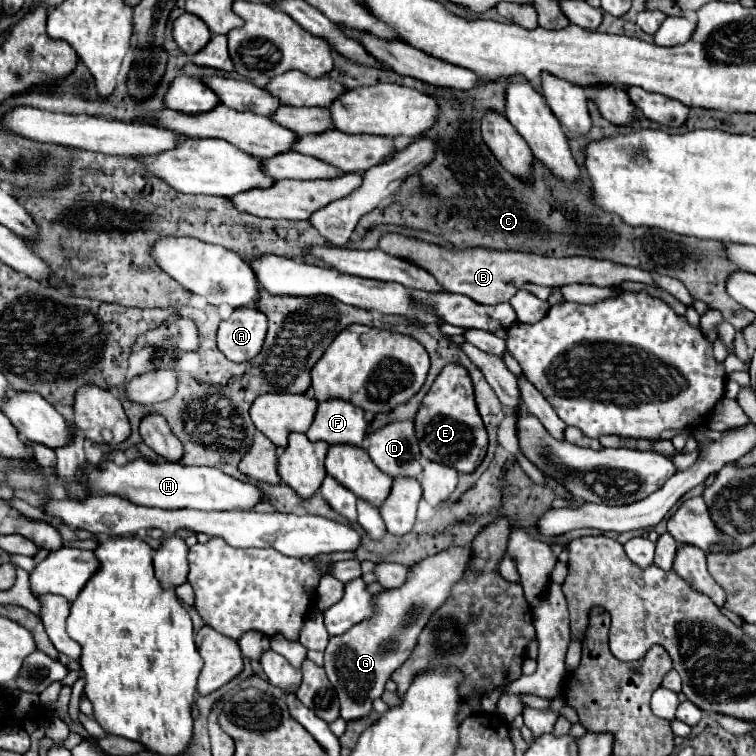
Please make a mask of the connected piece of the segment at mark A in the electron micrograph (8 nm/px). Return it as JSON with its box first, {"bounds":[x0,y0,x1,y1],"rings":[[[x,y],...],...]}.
{"bounds":[218,308,266,362],"rings":[[[236,308],[218,328],[218,348],[232,362],[252,360],[266,338],[266,316],[256,308]]]}

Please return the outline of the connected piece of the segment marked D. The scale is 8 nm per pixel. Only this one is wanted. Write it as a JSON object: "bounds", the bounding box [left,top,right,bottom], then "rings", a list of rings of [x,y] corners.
{"bounds":[364,420,422,478],"rings":[[[412,420],[394,422],[378,432],[368,434],[364,450],[370,454],[372,462],[392,478],[420,478],[422,474],[420,450]]]}

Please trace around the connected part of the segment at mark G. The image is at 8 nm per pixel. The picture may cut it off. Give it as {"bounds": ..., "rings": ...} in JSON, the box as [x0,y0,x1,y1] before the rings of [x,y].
{"bounds":[324,546,470,720],"rings":[[[450,546],[408,566],[404,586],[374,594],[374,612],[370,618],[354,624],[340,636],[330,636],[324,650],[324,670],[338,692],[340,716],[344,720],[362,718],[372,710],[372,700],[382,696],[390,674],[408,660],[426,622],[450,598],[452,588],[464,578],[470,560],[470,546]]]}

